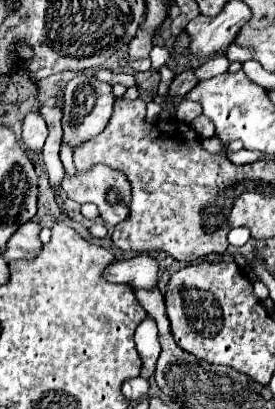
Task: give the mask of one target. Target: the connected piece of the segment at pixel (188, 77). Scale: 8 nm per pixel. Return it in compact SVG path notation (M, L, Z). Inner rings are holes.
M184 70L184 72L180 72L180 74L174 76L168 94L182 94L182 96L184 96L184 92L186 92L194 82L198 82L198 78L194 76L194 72L192 72L192 70Z

